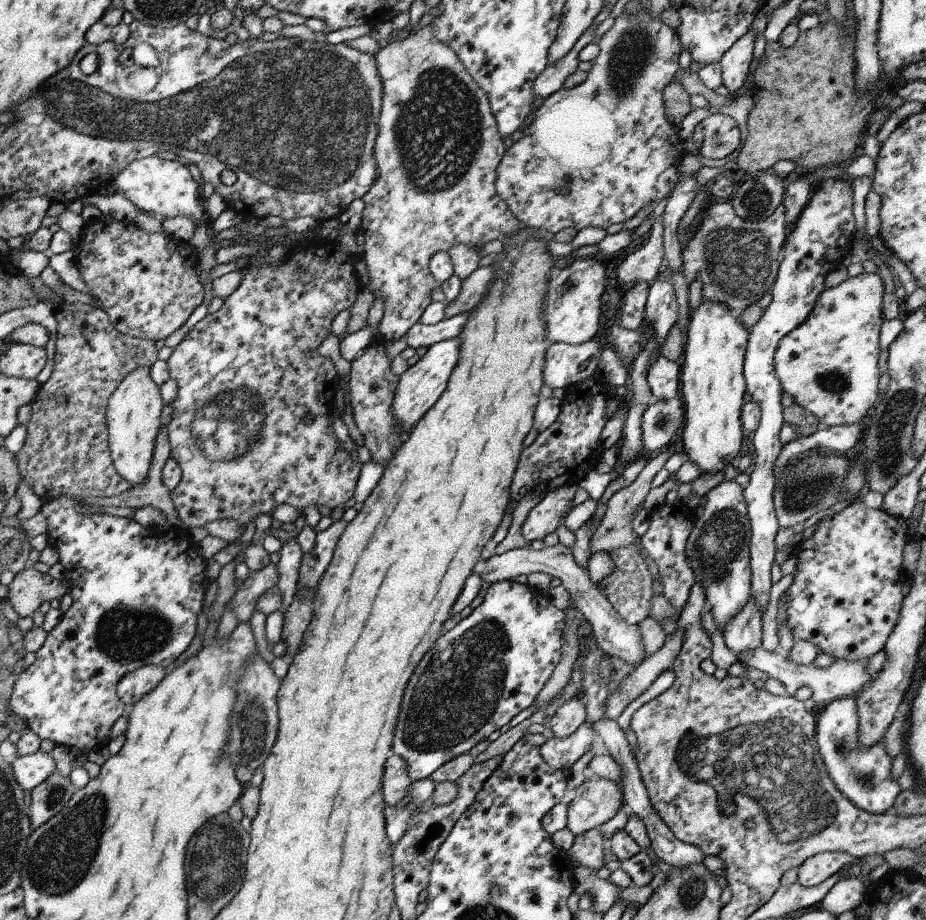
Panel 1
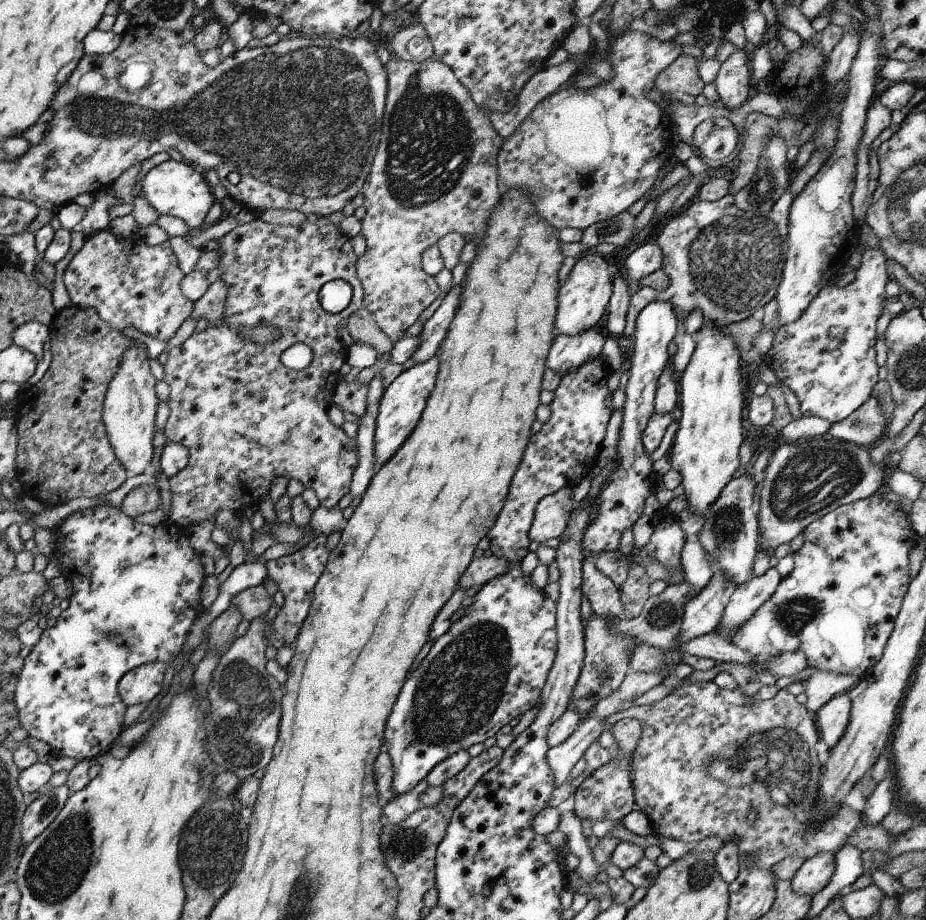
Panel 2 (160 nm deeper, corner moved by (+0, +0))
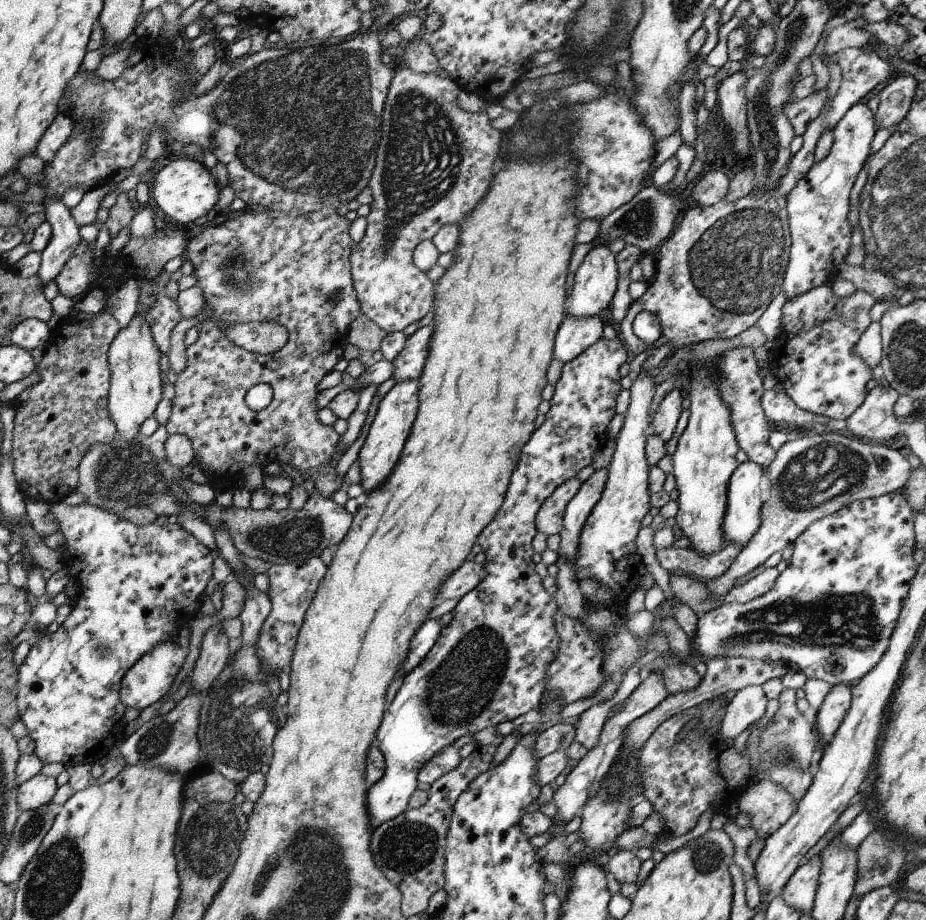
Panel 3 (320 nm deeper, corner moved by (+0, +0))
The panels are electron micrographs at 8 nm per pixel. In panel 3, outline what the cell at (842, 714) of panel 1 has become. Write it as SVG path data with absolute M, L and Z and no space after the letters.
M846 683L832 685L817 712L819 742L826 746L842 724L851 705L852 686Z

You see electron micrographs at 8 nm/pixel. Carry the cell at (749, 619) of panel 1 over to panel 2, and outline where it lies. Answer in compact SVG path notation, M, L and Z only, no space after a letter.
M770 567L765 574L752 576L749 581L736 586L716 632L730 638L774 594L782 579L776 567Z

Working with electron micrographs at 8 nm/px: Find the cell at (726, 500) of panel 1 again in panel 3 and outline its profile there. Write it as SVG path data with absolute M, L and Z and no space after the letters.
M748 459L740 463L732 473L728 483L727 509L723 518L723 535L725 542L736 543L742 548L756 534L761 525L761 509L765 497L765 472L761 466Z

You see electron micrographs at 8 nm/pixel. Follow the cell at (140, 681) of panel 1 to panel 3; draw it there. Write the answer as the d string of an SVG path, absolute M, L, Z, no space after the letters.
M166 641L157 644L152 651L147 652L138 662L129 668L127 674L121 679L121 701L122 704L130 708L136 708L140 711L148 708L150 704L158 702L164 694L170 690L174 684L176 674L180 672L184 660L186 660L186 651L178 648L176 643Z

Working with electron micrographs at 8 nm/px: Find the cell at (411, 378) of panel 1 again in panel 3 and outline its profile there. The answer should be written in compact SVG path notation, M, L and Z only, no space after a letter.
M410 379L394 385L379 402L366 441L362 445L357 458L358 466L360 467L360 485L367 495L381 487L389 476L393 474L394 467L397 466L405 444L412 434L413 424L417 420L420 408L419 394L420 380Z

